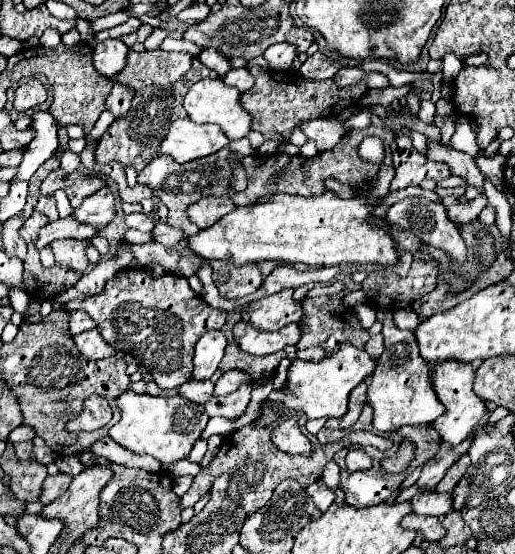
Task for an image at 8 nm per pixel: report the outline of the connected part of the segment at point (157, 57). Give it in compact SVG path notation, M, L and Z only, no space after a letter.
M130 51L126 67L114 77L114 83L128 85L132 91L138 91L148 85L156 85L170 91L174 83L192 67L192 59L194 57L186 51Z

